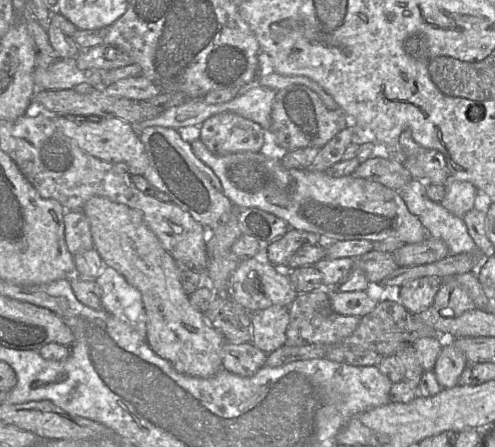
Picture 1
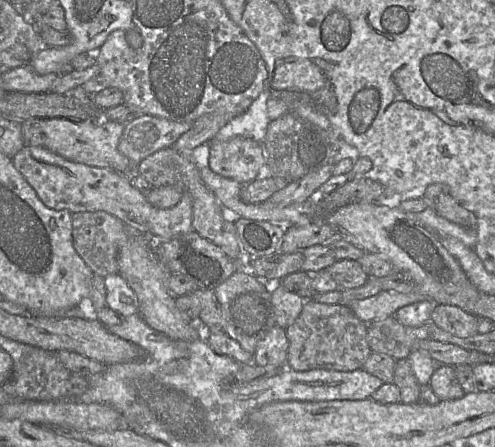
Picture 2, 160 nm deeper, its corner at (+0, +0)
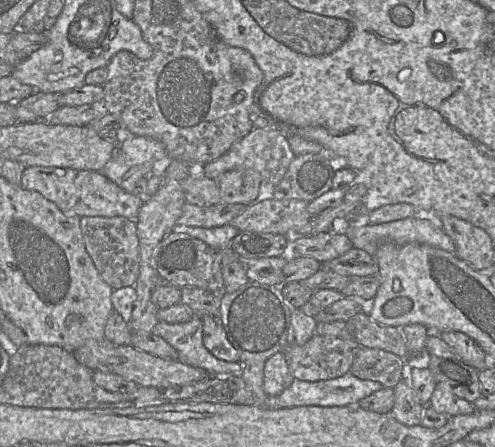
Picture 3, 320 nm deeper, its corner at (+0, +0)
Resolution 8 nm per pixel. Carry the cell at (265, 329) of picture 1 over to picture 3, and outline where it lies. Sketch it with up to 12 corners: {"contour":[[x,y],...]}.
{"contour":[[282,351],[264,365],[263,389],[277,396],[295,380]]}

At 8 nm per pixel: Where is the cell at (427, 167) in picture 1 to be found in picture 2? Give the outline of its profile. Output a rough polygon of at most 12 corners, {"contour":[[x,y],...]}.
{"contour":[[446,184],[427,186],[429,207],[450,222],[476,228],[477,216]]}

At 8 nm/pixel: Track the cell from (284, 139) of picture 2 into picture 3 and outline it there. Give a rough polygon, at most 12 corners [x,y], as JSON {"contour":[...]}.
{"contour":[[328,151],[295,156],[274,199],[310,203],[332,188]]}

